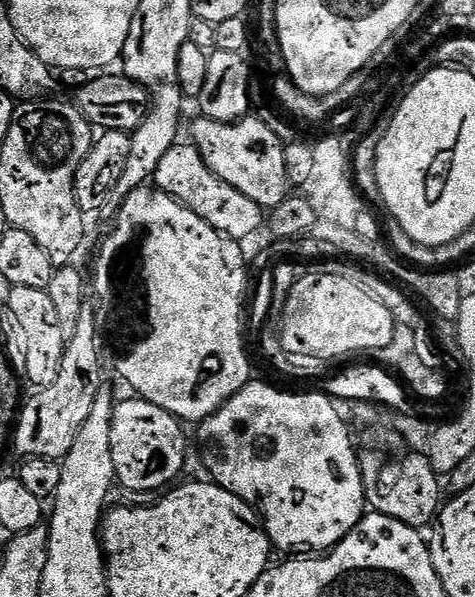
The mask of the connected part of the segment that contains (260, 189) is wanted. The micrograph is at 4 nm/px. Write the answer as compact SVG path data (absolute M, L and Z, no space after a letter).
M198 118L192 143L221 180L240 190L240 194L248 194L263 210L269 210L284 202L288 195L284 141L264 121L250 119L225 124Z

